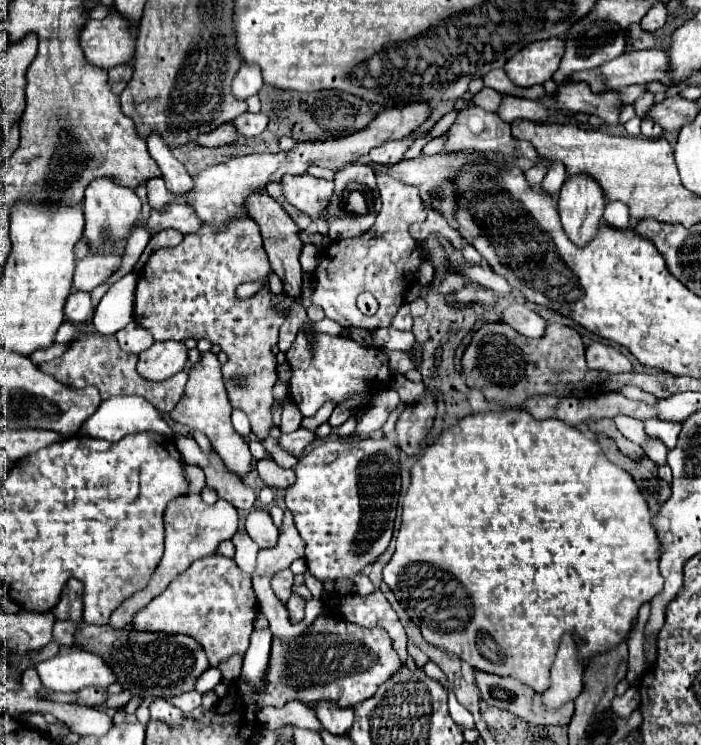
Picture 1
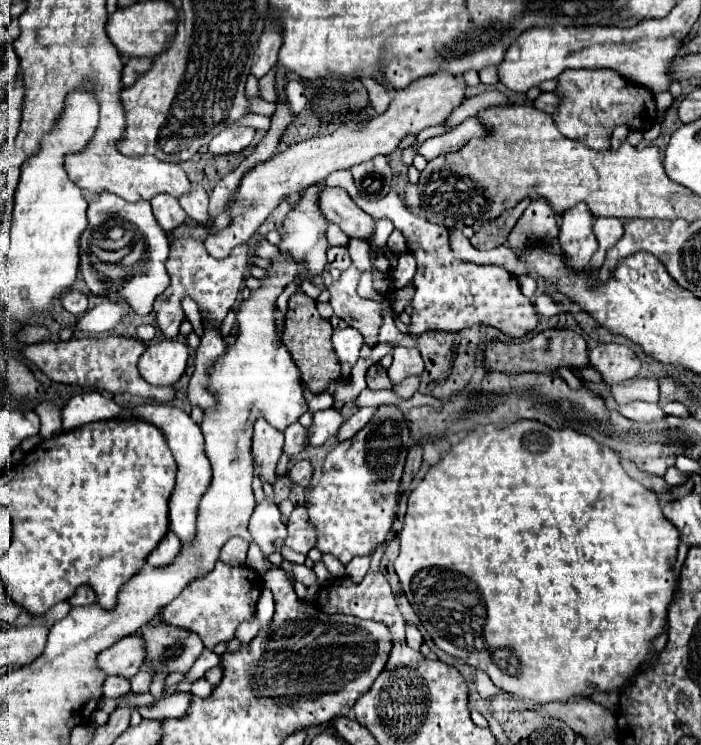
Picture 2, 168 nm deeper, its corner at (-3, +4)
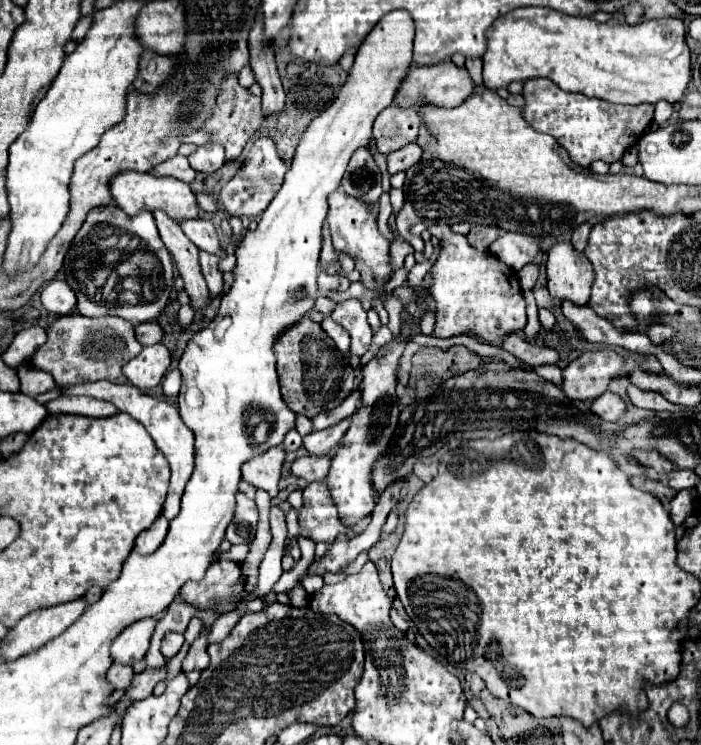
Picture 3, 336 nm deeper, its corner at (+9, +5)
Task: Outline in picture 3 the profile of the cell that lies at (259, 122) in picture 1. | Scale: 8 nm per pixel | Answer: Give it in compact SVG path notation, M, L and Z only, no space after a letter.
M214 142L206 146L198 146L198 150L188 156L188 162L194 170L214 172L224 164L224 146Z

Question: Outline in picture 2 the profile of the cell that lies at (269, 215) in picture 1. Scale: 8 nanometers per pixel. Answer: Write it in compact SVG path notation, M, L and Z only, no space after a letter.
M302 291L294 293L288 301L288 313L284 319L284 333L282 343L288 347L298 371L302 385L310 389L312 393L324 393L328 391L332 381L342 381L342 369L340 361L336 359L336 353L332 351L332 325L328 319L324 319L316 311L316 301L304 295Z

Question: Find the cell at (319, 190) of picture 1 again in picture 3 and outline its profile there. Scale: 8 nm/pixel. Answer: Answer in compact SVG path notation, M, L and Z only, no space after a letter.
M336 190L328 196L326 222L328 222L330 234L332 234L334 248L348 252L356 260L356 270L360 270L362 282L368 288L374 288L374 282L378 282L382 286L384 280L388 280L392 274L390 272L390 256L388 256L390 242L380 236L380 232L376 228L376 216L366 212L366 204L340 192L340 190Z

